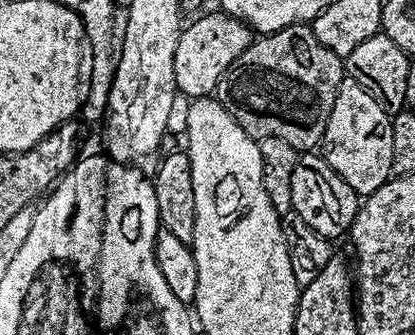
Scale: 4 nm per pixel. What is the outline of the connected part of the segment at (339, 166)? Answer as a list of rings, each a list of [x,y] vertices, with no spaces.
[[[348,78],[342,80],[339,94],[335,98],[335,106],[331,106],[331,118],[325,127],[319,152],[324,156],[327,166],[331,166],[331,170],[335,170],[335,174],[339,174],[339,178],[343,178],[343,182],[347,182],[347,186],[351,186],[351,190],[357,193],[358,197],[370,196],[393,176],[391,166],[392,125],[390,113],[385,112],[383,106],[379,106],[379,102],[375,102],[375,98],[371,98],[371,94],[367,94],[367,90],[363,90],[363,86],[359,86],[359,82]]]

